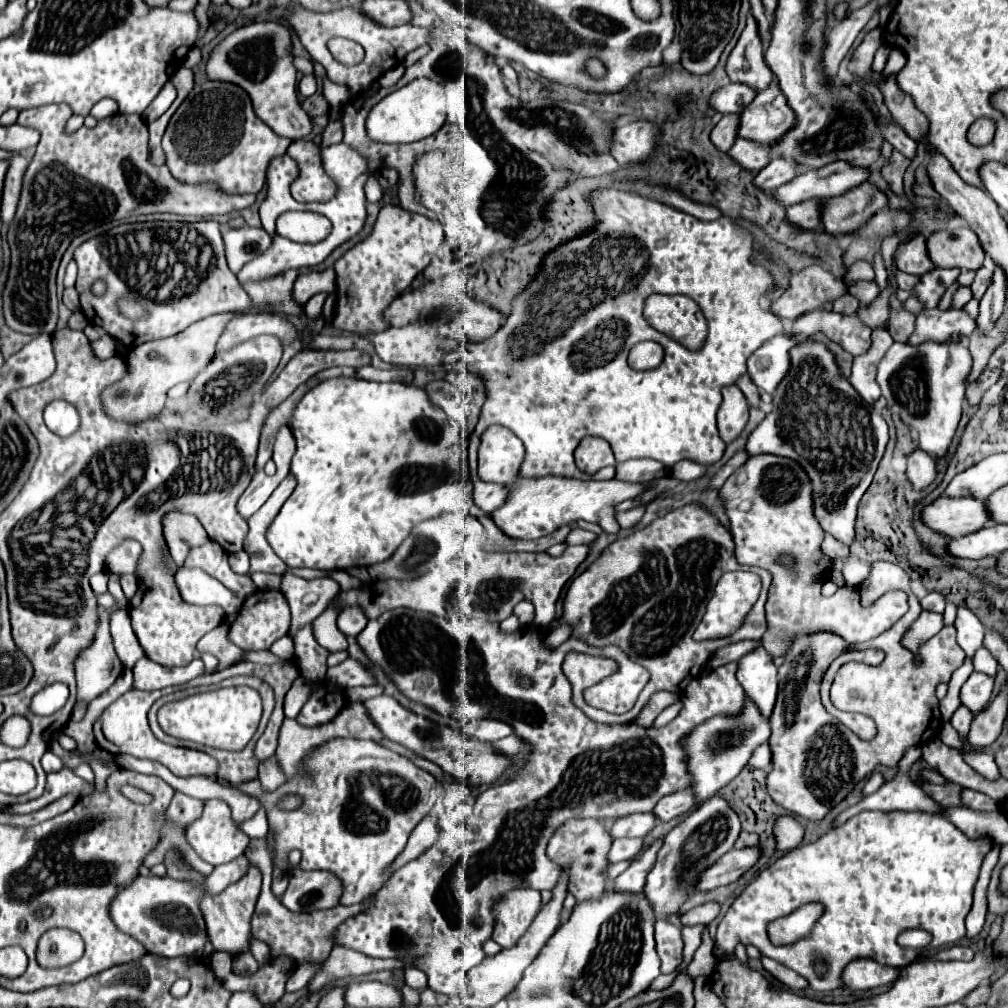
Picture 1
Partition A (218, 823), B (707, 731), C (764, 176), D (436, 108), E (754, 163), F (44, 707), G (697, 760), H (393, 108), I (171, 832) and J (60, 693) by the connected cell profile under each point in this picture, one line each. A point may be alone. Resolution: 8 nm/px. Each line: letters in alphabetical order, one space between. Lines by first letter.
A
B G
C
D H
E
F J
I

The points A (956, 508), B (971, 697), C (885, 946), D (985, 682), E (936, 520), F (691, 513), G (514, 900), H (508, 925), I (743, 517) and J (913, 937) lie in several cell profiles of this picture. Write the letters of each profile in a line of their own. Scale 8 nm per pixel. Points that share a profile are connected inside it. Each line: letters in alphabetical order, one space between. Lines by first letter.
A E
B D
C
F
G H
I
J

